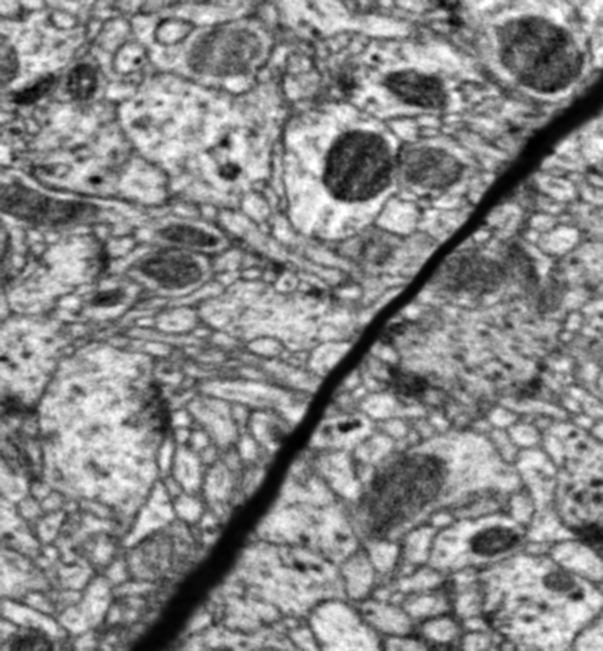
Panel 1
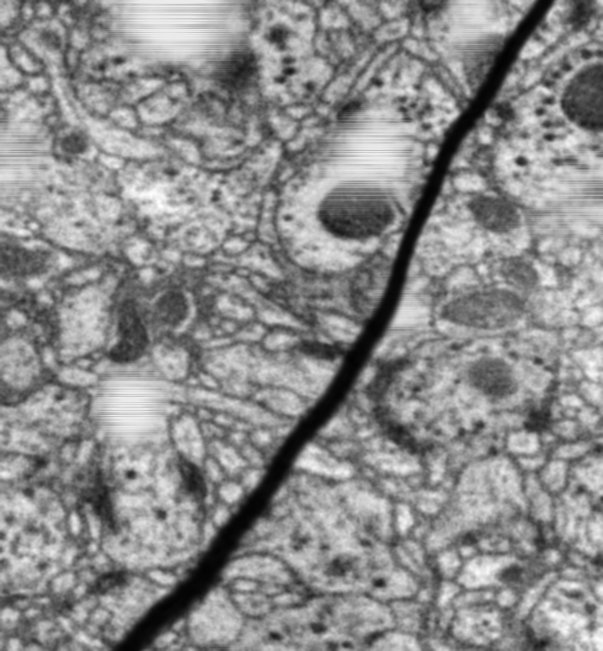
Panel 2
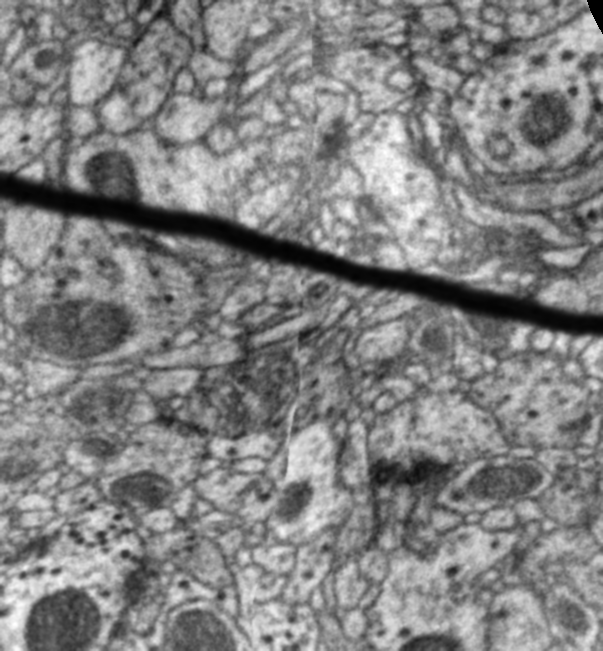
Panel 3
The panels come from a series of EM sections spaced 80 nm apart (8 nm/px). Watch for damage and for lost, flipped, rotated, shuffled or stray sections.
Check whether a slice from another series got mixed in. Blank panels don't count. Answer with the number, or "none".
none

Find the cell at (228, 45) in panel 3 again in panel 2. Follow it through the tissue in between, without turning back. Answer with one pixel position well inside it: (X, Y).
(218, 618)

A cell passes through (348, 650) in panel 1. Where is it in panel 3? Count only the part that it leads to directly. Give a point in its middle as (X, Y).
(92, 70)

